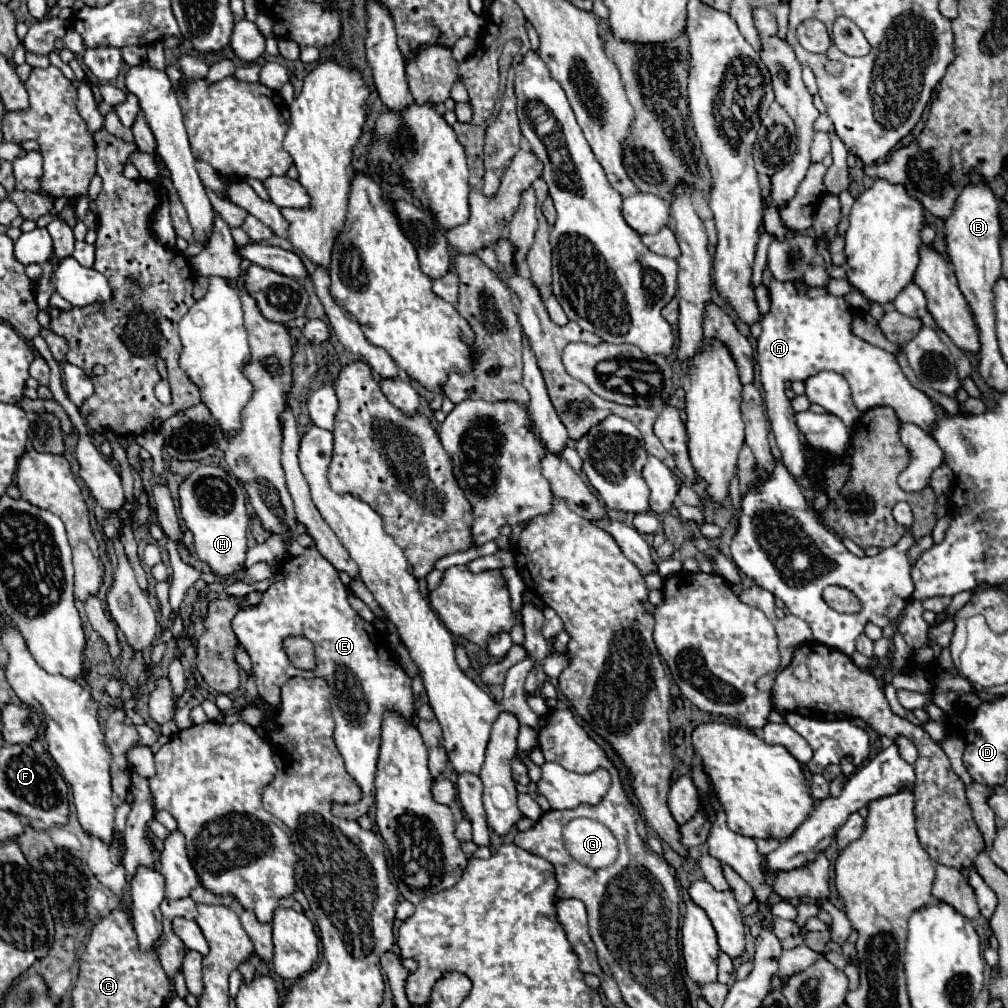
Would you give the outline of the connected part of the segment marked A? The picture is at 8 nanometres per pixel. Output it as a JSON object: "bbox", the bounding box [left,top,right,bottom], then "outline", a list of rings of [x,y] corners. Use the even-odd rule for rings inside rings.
{"bbox":[757,279,945,477],"outline":[[[775,279],[769,285],[769,297],[771,297],[771,309],[767,315],[761,317],[761,325],[763,325],[763,333],[757,339],[757,351],[759,351],[759,367],[761,367],[761,383],[765,389],[765,405],[767,405],[767,415],[771,421],[771,429],[775,433],[775,441],[777,447],[781,449],[783,455],[783,463],[787,467],[787,471],[793,477],[803,477],[805,475],[805,457],[803,457],[803,447],[801,447],[801,439],[799,439],[799,429],[795,427],[795,419],[793,419],[793,407],[789,403],[789,399],[785,397],[785,383],[787,381],[805,381],[809,375],[817,373],[817,371],[837,371],[841,373],[849,383],[851,383],[851,391],[853,391],[853,401],[855,407],[859,411],[869,411],[873,407],[893,407],[895,413],[899,415],[899,419],[903,423],[915,423],[917,427],[921,427],[923,431],[933,431],[933,427],[945,417],[945,409],[941,405],[937,405],[933,399],[929,399],[923,391],[915,389],[907,377],[903,375],[895,355],[873,347],[871,343],[855,337],[851,333],[851,319],[853,319],[853,309],[843,301],[843,297],[831,297],[825,293],[825,289],[809,289],[807,295],[799,295],[793,287],[793,283],[775,283]]]}

